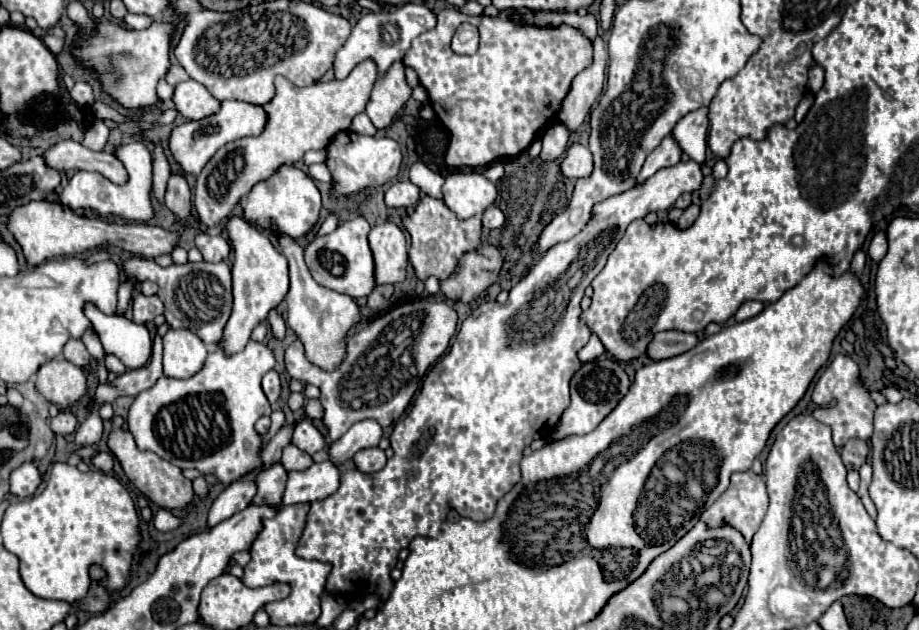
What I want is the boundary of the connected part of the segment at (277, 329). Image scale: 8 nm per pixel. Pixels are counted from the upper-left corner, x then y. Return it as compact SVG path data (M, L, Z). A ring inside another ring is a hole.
M273 311L269 315L269 325L271 325L271 333L273 333L275 339L283 339L285 337L285 321L277 311Z

